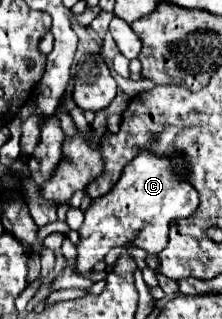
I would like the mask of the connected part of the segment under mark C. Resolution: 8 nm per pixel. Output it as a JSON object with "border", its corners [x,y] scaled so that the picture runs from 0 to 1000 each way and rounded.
{"border":[[[631,476],[568,527],[532,577],[468,614],[432,621],[405,633],[396,658],[378,665],[378,702],[360,708],[360,759],[342,765],[342,846],[351,853],[405,853],[432,821],[468,815],[495,777],[514,771],[577,771],[604,765],[667,796],[712,796],[748,777],[748,746],[757,746],[757,696],[784,683],[847,683],[883,665],[892,652],[892,602],[838,577],[829,564],[802,558],[811,545],[784,539],[775,502],[757,489],[694,489],[685,476]]]}

